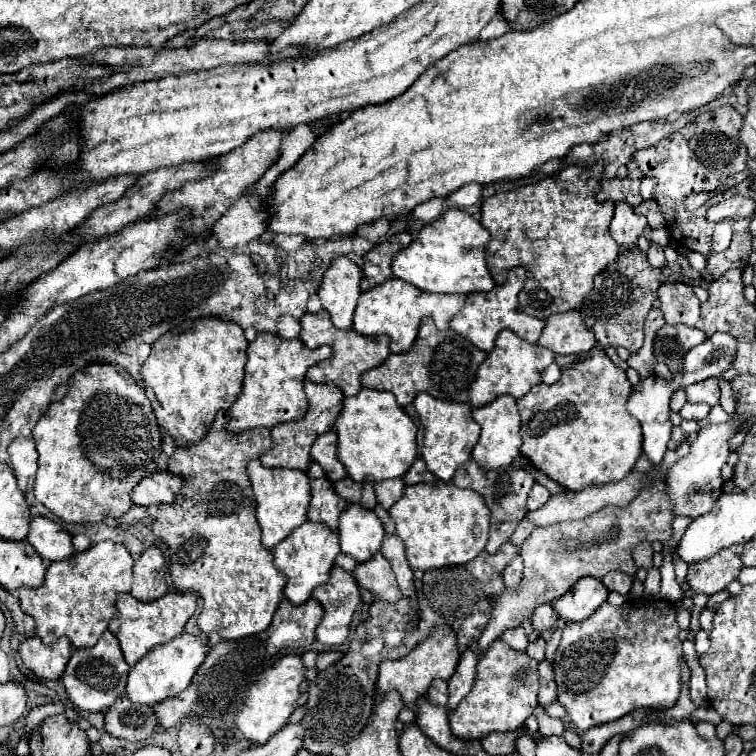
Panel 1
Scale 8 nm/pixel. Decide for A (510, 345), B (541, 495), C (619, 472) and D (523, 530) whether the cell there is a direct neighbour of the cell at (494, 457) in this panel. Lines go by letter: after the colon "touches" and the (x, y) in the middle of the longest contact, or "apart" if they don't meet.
A: touches (494, 399)
B: apart
C: touches (520, 425)
D: apart

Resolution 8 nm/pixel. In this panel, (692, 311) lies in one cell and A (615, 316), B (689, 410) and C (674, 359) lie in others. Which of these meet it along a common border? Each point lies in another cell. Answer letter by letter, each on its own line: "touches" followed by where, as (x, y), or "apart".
A: touches (657, 290)
B: apart
C: touches (681, 323)

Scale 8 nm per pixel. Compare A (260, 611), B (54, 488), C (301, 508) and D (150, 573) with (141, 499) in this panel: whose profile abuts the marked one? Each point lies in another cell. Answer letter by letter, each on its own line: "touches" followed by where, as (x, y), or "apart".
A: touches (179, 492)
B: touches (138, 483)
C: apart
D: apart

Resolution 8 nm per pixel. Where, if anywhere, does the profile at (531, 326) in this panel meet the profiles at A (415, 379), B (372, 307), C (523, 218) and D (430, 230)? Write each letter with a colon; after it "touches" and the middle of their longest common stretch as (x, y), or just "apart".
A: touches (466, 338)
B: touches (458, 311)
C: touches (520, 291)
D: touches (480, 291)

